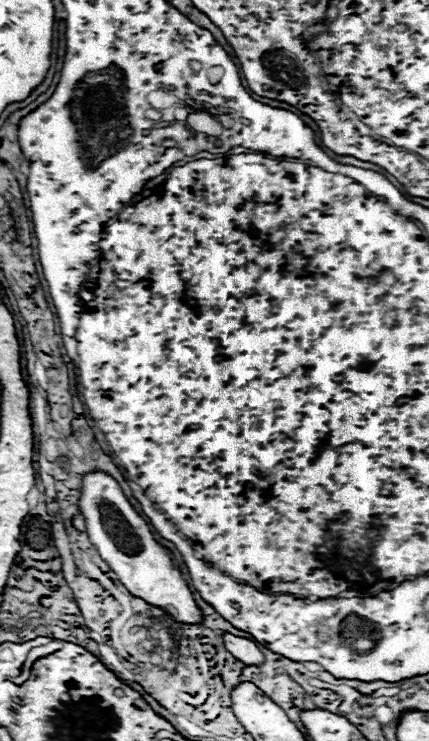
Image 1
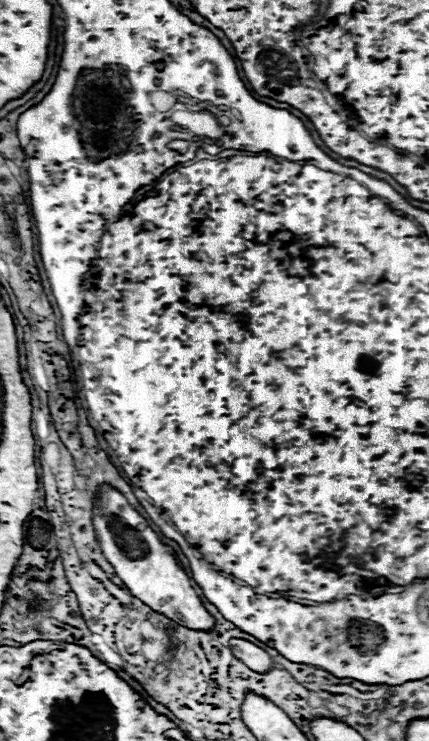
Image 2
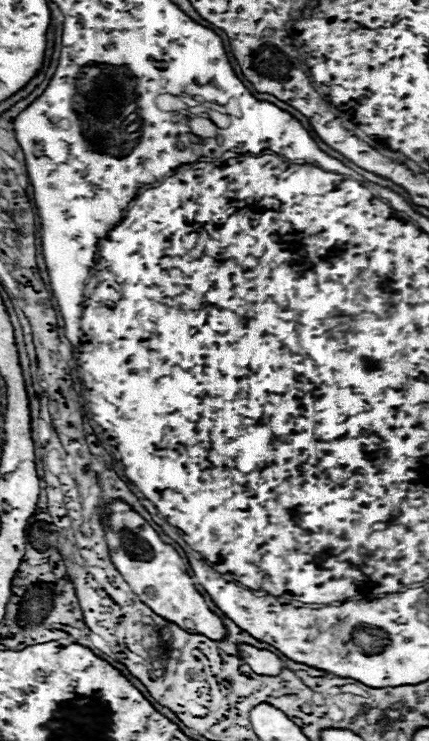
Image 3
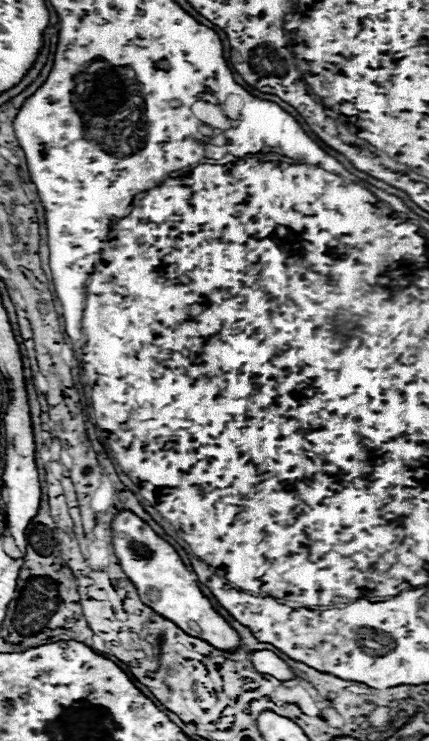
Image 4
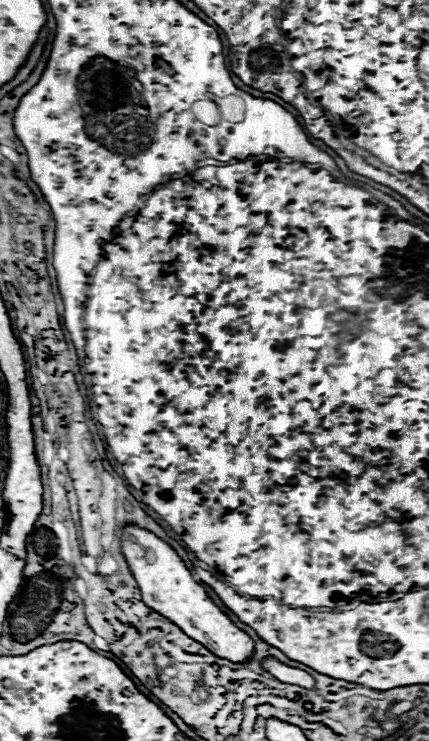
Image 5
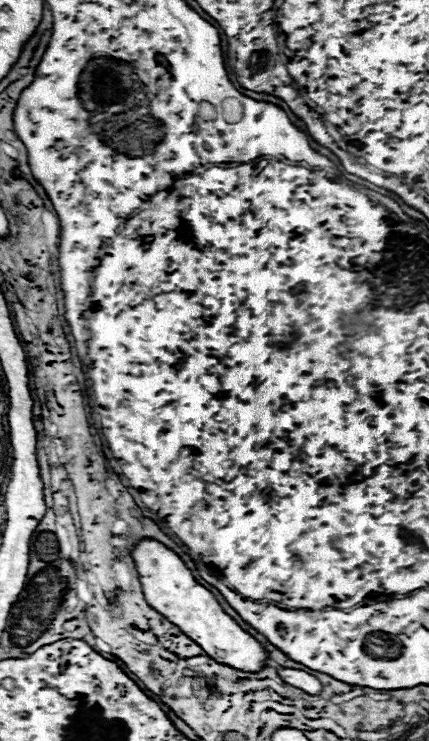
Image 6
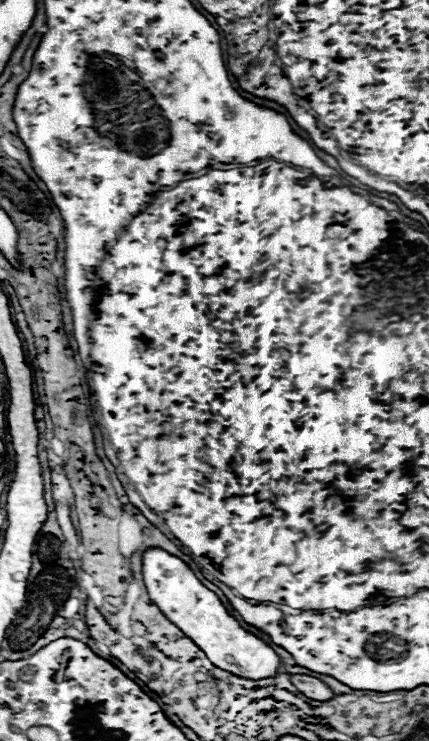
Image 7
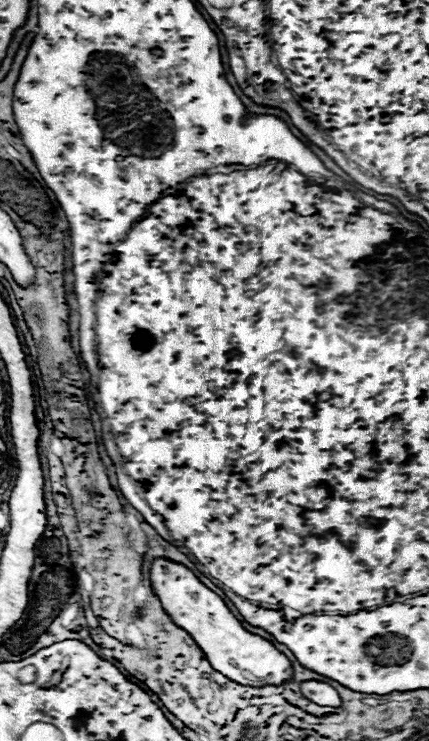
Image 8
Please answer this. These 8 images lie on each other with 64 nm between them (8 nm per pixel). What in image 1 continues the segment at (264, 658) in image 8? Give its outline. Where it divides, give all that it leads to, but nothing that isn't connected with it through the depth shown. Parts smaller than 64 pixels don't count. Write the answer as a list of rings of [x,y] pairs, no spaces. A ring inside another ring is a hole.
[[[94,472],[84,478],[80,510],[86,518],[90,542],[96,546],[102,560],[112,568],[112,572],[128,588],[130,594],[142,598],[156,608],[162,608],[176,622],[200,624],[204,620],[202,610],[192,596],[192,590],[188,588],[188,582],[174,566],[172,552],[156,542],[148,522],[132,508],[112,476],[104,472]]]

